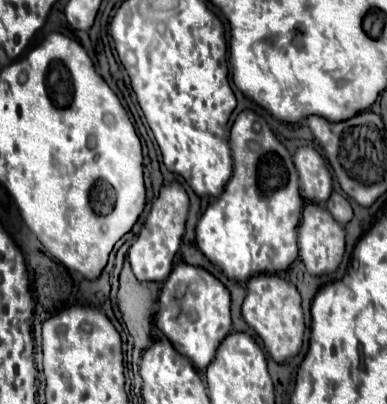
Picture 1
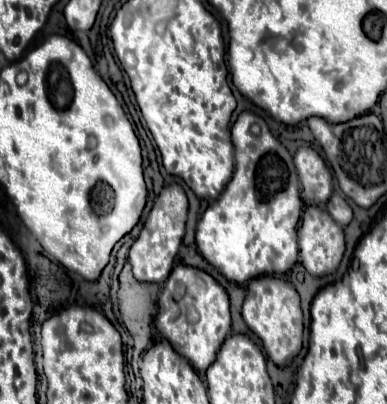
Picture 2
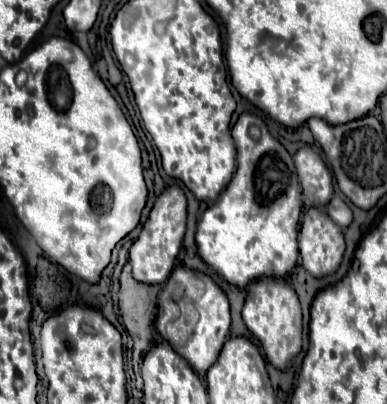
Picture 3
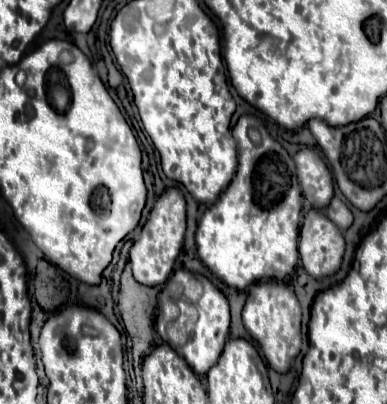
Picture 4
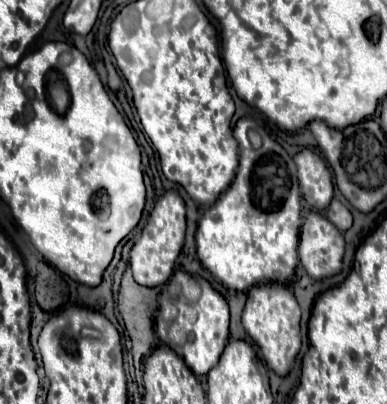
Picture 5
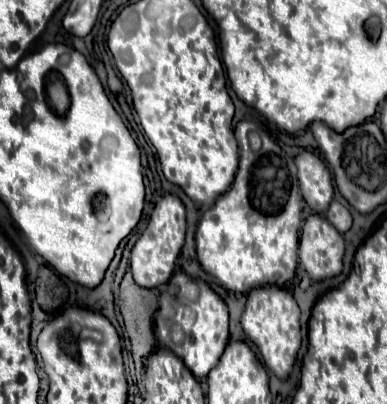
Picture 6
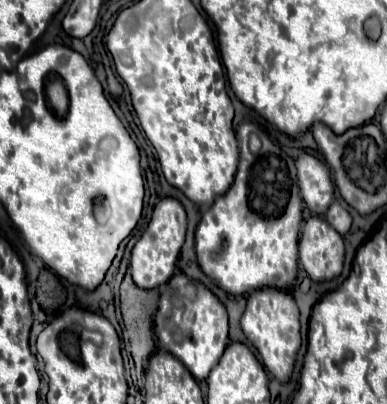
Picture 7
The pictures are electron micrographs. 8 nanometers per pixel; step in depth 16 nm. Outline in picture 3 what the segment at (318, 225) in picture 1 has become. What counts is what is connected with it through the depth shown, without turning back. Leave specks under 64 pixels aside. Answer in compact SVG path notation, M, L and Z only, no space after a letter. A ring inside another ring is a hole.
M310 208L300 226L298 250L308 274L314 278L334 274L344 256L344 234L324 210Z

